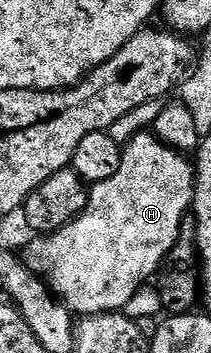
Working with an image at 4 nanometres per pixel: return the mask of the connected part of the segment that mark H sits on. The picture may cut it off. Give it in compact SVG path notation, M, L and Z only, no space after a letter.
M153 132L137 133L126 142L122 150L120 171L116 171L112 179L97 182L89 190L86 210L63 229L33 238L35 241L24 252L26 265L50 286L50 292L61 300L71 314L93 315L122 311L138 289L157 274L168 251L172 251L182 230L182 221L194 204L195 172L195 166L187 154L179 153L171 145L165 145Z

